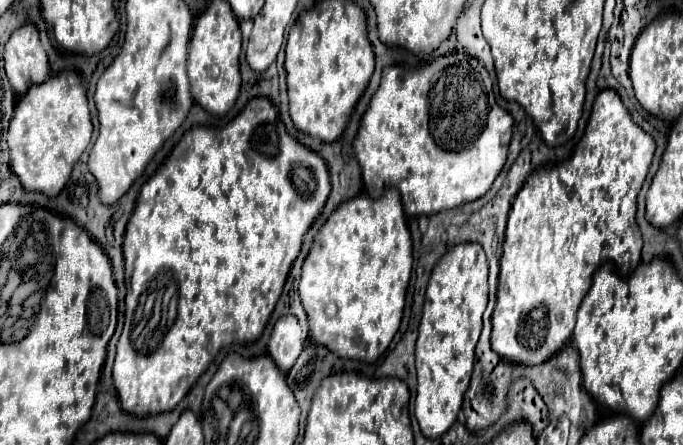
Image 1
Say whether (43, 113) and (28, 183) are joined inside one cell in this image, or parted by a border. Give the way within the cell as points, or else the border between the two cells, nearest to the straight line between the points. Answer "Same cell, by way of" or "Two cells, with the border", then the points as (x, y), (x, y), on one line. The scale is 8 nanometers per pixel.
Same cell, by way of (34, 148)

